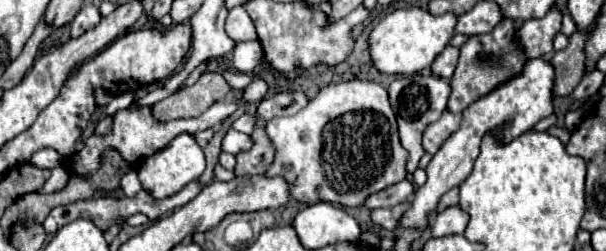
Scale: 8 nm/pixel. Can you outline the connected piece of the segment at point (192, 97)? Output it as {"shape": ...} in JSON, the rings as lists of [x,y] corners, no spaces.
{"shape":[[[205,72],[193,86],[153,104],[153,116],[163,122],[175,118],[195,118],[201,116],[213,102],[225,100],[231,90],[233,88],[227,84],[223,74]]]}

